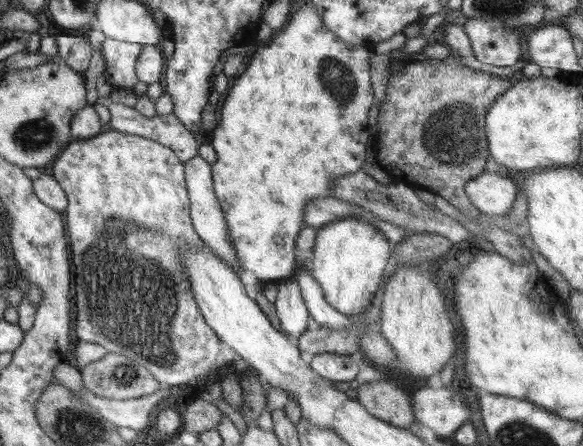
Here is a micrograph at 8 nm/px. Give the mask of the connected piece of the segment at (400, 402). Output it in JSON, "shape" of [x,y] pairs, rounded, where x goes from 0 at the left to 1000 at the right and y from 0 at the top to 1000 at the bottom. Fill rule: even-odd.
{"shape":[[[664,848],[616,861],[612,899],[642,937],[672,955],[700,962],[712,946],[703,888]]]}

